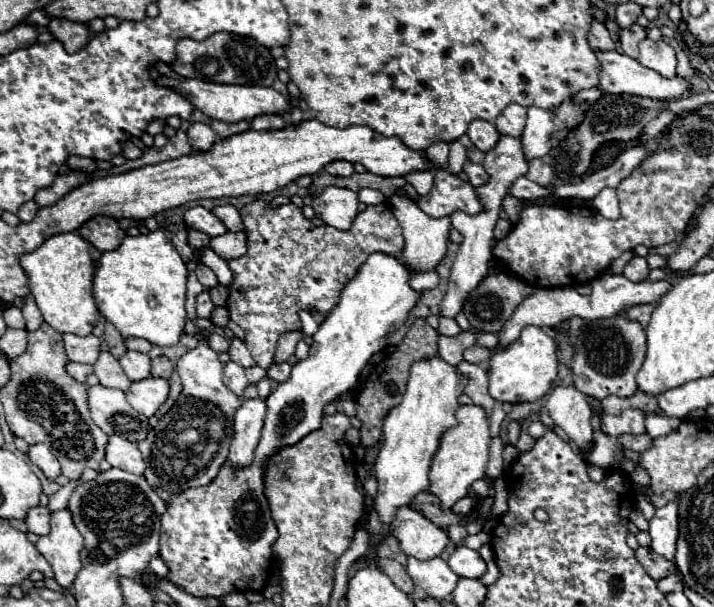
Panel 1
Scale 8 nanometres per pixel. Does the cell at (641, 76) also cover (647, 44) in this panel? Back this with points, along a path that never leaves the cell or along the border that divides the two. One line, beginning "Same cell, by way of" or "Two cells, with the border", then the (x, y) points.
Two cells, with the border (637, 58), (641, 65), (660, 73), (660, 76), (671, 78), (676, 74)

